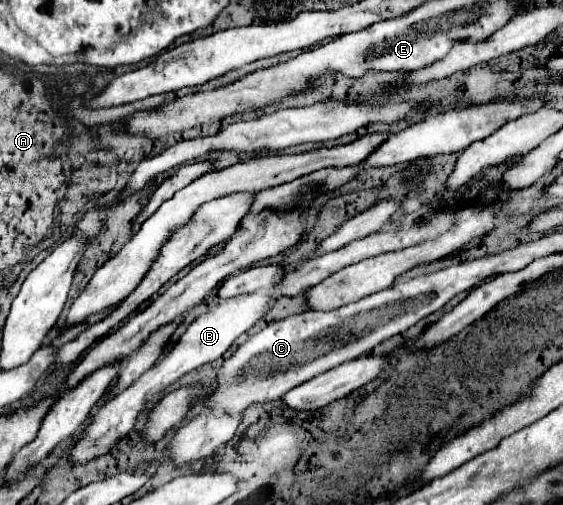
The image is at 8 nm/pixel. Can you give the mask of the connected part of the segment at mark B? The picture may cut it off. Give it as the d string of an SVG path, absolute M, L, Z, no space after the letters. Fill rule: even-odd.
M252 292L252 294L242 294L242 296L220 300L216 306L200 314L188 326L188 330L178 338L178 342L166 352L166 356L160 358L160 362L154 368L144 372L130 388L122 390L118 396L114 396L110 402L102 406L102 410L94 416L92 424L76 438L74 446L70 448L68 454L72 456L72 460L84 464L92 458L106 454L122 436L126 436L134 428L134 420L144 410L146 400L152 394L174 384L186 372L220 358L242 334L246 334L258 320L262 320L270 312L270 308L272 308L272 296L268 292Z

